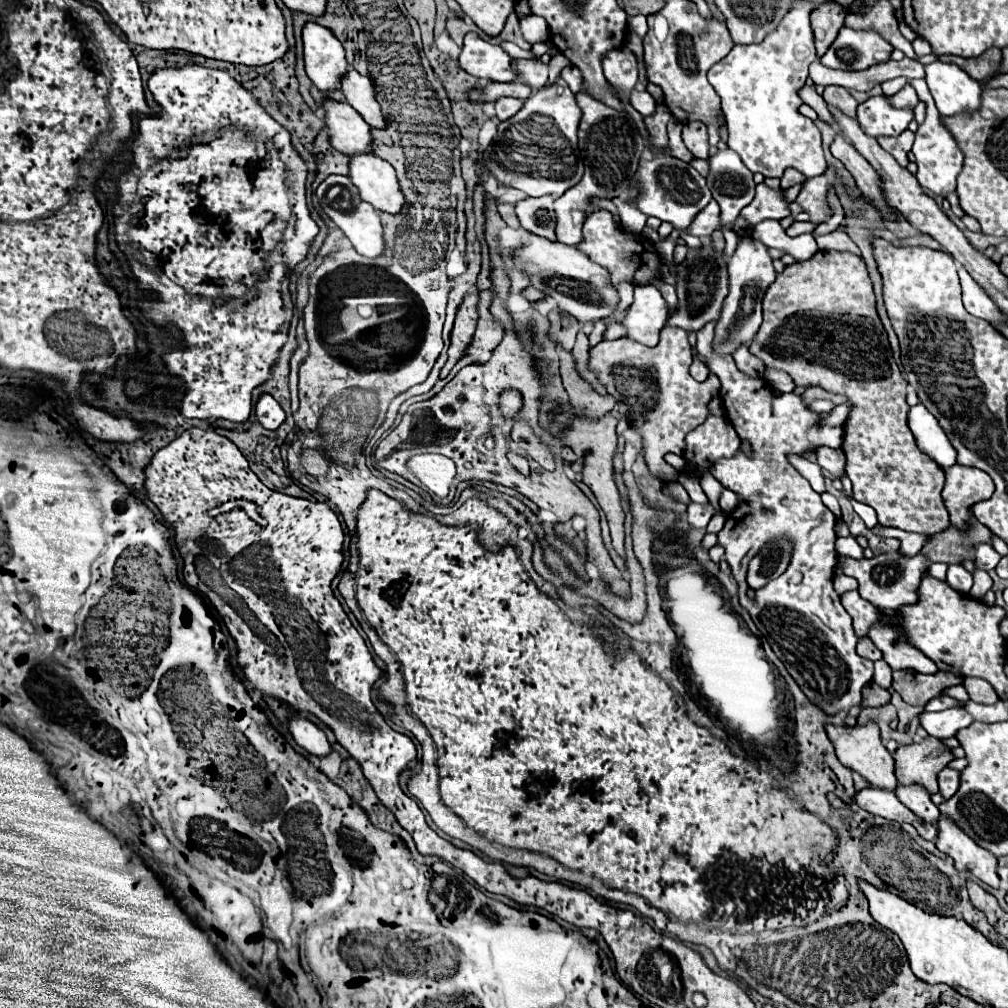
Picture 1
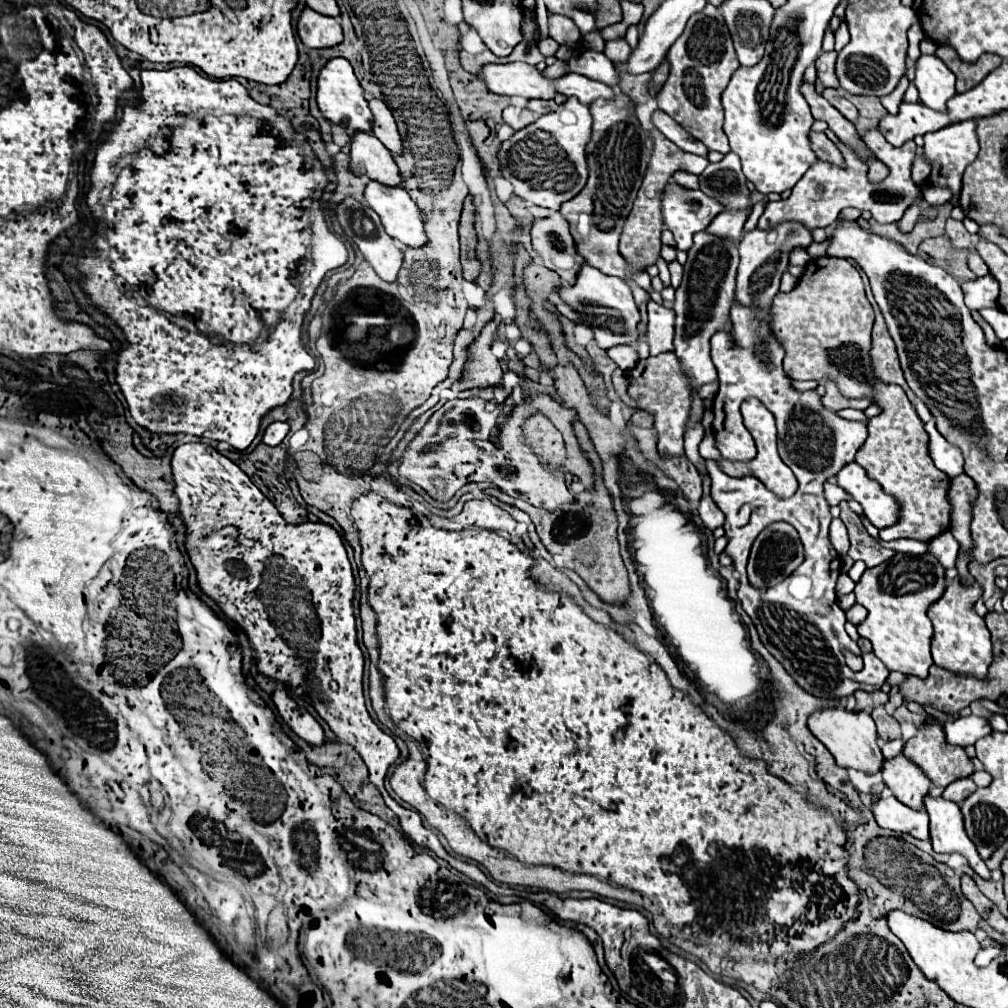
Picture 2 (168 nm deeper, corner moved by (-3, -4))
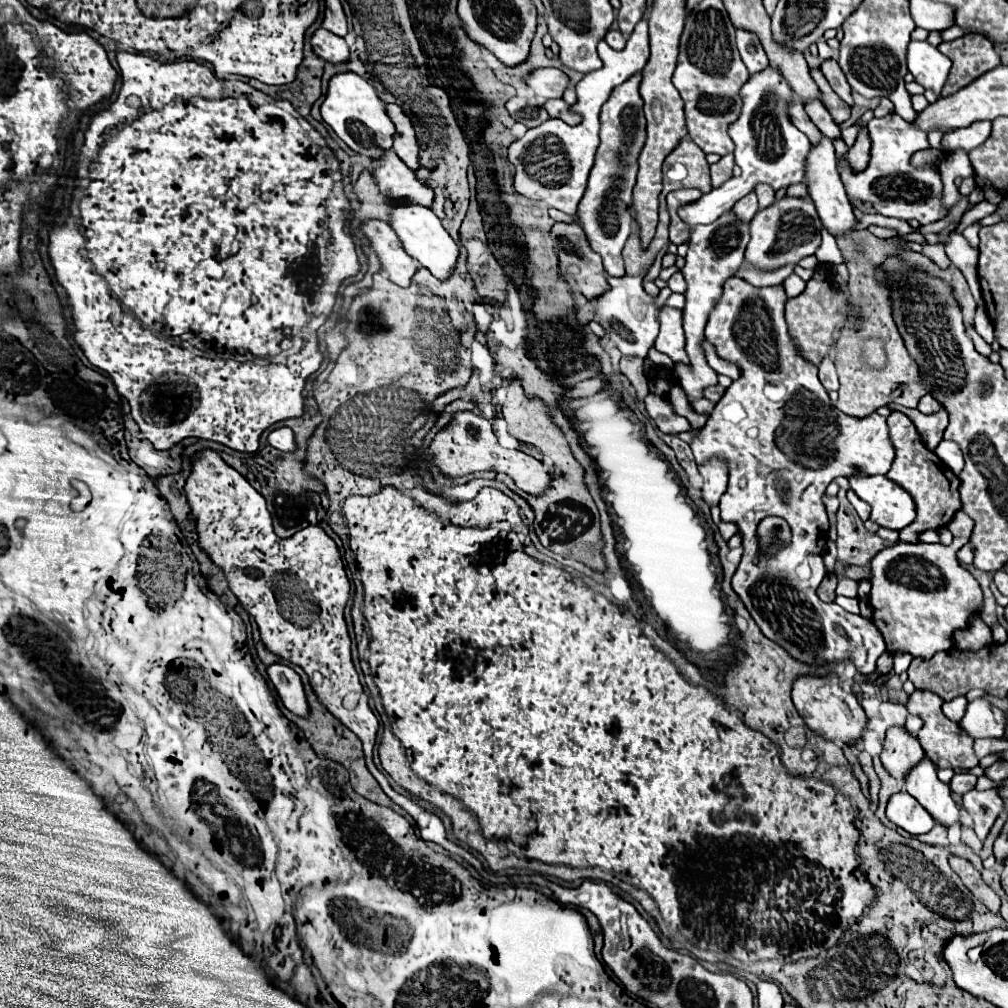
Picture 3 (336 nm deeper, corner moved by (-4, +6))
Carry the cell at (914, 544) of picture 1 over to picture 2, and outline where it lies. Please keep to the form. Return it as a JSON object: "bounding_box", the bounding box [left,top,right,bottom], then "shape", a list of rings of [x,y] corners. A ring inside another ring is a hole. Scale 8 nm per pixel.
{"bounding_box":[930,531,960,569],"shape":[[[944,531],[942,535],[938,535],[938,537],[934,537],[934,539],[930,541],[930,553],[932,553],[946,569],[954,567],[958,549],[960,549],[960,545],[958,545],[958,541],[950,535],[950,531]]]}

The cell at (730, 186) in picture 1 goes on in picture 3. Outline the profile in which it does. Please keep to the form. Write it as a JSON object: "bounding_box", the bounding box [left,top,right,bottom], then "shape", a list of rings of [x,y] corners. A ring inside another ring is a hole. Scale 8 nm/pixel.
{"bounding_box":[711,155,735,187],"shape":[[[723,155],[717,163],[713,163],[711,165],[711,185],[719,187],[727,179],[731,179],[733,177],[733,167],[735,167],[733,155]]]}

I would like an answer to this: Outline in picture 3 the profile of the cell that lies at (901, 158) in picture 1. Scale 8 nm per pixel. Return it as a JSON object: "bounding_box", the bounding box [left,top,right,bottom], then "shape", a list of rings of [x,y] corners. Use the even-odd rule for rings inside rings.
{"bounding_box":[837,113,947,225],"shape":[[[897,113],[885,117],[873,117],[867,125],[871,139],[871,159],[863,171],[853,171],[847,157],[837,161],[841,181],[847,189],[847,195],[857,201],[867,201],[875,207],[877,213],[897,219],[917,219],[921,225],[933,223],[947,213],[947,207],[941,205],[941,177],[935,167],[913,167],[909,163],[911,155],[919,149],[929,147],[927,133],[911,127]]]}

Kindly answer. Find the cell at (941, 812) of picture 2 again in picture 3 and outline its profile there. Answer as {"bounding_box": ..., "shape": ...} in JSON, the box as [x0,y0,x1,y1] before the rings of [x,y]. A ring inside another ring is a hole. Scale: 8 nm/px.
{"bounding_box":[905,759,961,827],"shape":[[[923,759],[915,769],[911,769],[905,785],[907,791],[931,813],[939,825],[951,827],[961,823],[961,809],[953,801],[949,785],[939,781],[937,767],[931,765],[931,761]]]}

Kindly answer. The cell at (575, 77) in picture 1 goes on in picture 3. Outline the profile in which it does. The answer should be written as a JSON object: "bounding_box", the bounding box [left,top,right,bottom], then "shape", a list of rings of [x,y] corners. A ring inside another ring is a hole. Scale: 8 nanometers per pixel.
{"bounding_box":[525,67,569,99],"shape":[[[541,67],[525,75],[525,85],[541,99],[559,99],[569,87],[569,75],[555,67]]]}

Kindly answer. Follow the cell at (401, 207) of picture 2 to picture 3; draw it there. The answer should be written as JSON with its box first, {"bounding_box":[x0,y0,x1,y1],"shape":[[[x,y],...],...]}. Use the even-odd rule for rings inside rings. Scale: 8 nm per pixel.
{"bounding_box":[389,201,459,279],"shape":[[[391,201],[389,203],[389,223],[395,229],[397,237],[403,243],[403,249],[415,257],[423,267],[427,267],[437,279],[449,277],[449,273],[455,267],[459,249],[457,243],[449,237],[449,233],[443,229],[439,217],[425,205],[417,205],[411,201]]]}

